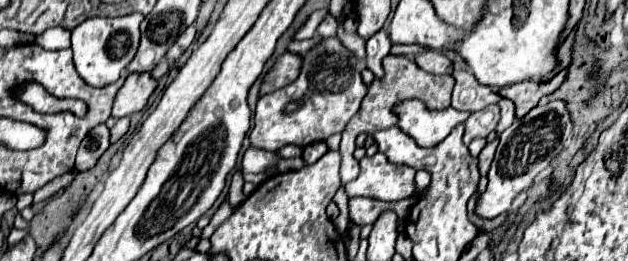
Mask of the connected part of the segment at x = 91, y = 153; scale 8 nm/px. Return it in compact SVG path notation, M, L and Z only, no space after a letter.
M98 124L94 126L88 136L80 142L78 148L78 156L76 156L76 170L84 172L90 170L96 160L104 154L104 150L110 146L110 128L106 124Z

